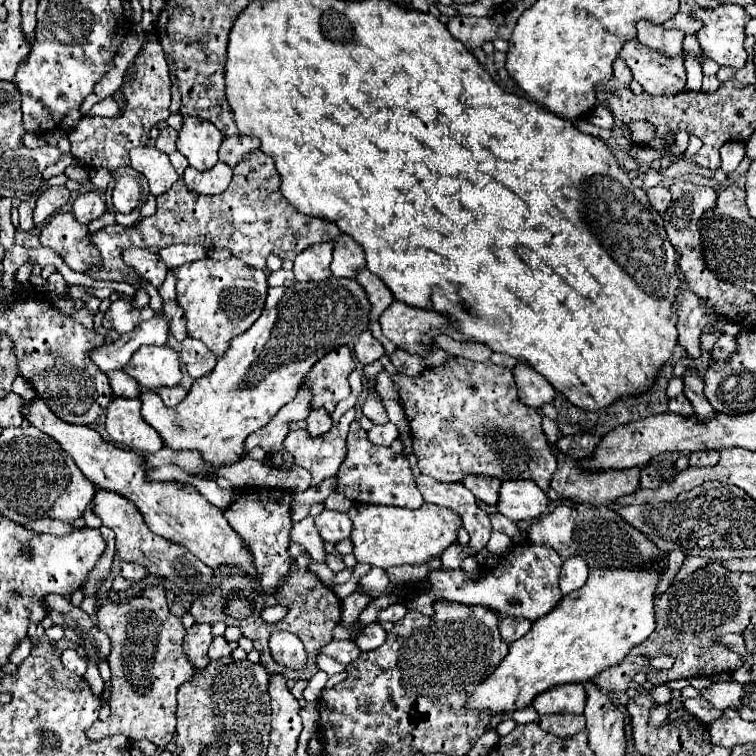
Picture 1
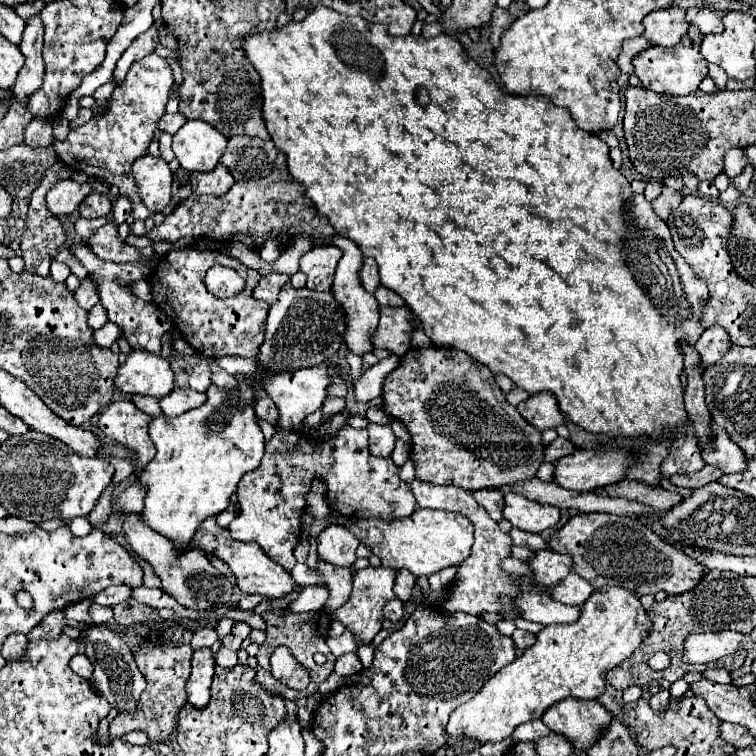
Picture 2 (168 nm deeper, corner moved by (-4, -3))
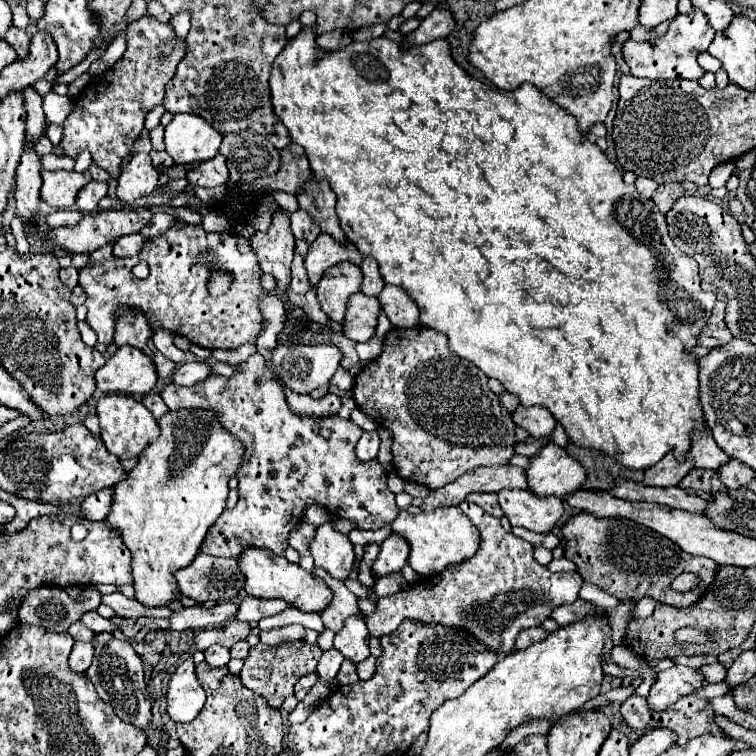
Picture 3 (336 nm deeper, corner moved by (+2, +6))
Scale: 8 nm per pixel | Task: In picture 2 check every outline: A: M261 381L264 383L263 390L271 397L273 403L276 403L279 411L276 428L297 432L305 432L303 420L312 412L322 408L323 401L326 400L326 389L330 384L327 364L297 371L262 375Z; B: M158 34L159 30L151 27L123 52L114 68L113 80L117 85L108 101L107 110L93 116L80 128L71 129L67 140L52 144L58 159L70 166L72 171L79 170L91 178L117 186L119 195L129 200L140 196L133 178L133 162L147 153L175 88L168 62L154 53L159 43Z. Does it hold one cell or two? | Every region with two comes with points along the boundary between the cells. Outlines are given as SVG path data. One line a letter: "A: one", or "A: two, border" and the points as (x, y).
A: one
B: two, border (153, 53), (137, 59), (128, 68), (124, 78), (117, 84)

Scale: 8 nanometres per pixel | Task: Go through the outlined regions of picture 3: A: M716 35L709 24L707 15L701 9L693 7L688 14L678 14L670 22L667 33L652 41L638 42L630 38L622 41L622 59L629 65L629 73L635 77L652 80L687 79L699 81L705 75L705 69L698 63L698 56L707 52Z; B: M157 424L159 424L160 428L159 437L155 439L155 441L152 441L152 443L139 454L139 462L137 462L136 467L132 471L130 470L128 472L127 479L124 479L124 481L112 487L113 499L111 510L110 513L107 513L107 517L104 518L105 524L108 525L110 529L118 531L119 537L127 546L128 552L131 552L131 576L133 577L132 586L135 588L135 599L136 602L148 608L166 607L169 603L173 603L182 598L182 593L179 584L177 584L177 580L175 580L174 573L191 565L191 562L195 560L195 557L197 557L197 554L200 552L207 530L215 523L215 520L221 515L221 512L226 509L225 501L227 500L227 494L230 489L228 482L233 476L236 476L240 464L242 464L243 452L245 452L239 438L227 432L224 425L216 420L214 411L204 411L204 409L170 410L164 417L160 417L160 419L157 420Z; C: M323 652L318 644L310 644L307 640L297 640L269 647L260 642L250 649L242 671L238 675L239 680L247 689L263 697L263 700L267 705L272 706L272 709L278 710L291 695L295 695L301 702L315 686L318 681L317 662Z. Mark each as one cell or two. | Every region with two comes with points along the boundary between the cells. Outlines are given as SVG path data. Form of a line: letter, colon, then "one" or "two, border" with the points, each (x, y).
A: one
B: one
C: two, border (315, 672), (304, 674), (293, 685), (294, 694)

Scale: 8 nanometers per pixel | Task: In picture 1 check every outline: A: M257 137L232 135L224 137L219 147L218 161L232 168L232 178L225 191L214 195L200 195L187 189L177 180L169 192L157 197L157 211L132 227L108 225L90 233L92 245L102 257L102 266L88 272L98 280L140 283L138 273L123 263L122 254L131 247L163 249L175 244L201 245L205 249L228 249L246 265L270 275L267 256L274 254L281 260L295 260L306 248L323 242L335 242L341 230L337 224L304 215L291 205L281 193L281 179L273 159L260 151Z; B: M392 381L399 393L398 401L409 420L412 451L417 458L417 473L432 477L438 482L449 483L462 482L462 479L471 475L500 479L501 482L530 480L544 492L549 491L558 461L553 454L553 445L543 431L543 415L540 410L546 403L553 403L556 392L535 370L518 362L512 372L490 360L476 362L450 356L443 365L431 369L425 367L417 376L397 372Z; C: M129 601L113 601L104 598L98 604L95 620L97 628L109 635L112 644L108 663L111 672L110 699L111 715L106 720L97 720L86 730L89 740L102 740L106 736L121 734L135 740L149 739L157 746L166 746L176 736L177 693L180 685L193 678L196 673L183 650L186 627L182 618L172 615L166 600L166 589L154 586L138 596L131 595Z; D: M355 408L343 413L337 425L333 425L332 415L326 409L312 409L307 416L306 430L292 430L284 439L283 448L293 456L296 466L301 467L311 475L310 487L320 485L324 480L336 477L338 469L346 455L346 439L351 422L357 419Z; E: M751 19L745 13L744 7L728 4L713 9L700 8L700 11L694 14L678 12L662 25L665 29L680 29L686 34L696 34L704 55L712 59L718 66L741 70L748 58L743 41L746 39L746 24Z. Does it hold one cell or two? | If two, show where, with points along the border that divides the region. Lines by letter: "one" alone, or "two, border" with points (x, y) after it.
A: two, border (259, 150), (253, 150), (232, 168)
B: two, border (513, 372), (517, 398), (523, 404), (539, 410)
C: one
D: two, border (333, 426), (317, 436), (313, 436), (306, 430)
E: two, border (694, 14), (693, 16), (702, 23), (696, 34)

